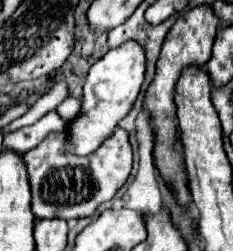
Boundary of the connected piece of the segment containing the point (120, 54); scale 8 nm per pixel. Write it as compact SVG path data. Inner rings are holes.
M126 41L120 47L110 49L104 57L100 57L88 71L84 87L82 87L82 103L80 103L80 113L76 119L68 123L68 143L66 143L66 153L74 155L86 155L98 149L106 137L118 127L120 119L128 115L132 109L140 87L144 83L144 73L146 73L146 51L140 43L136 41Z

